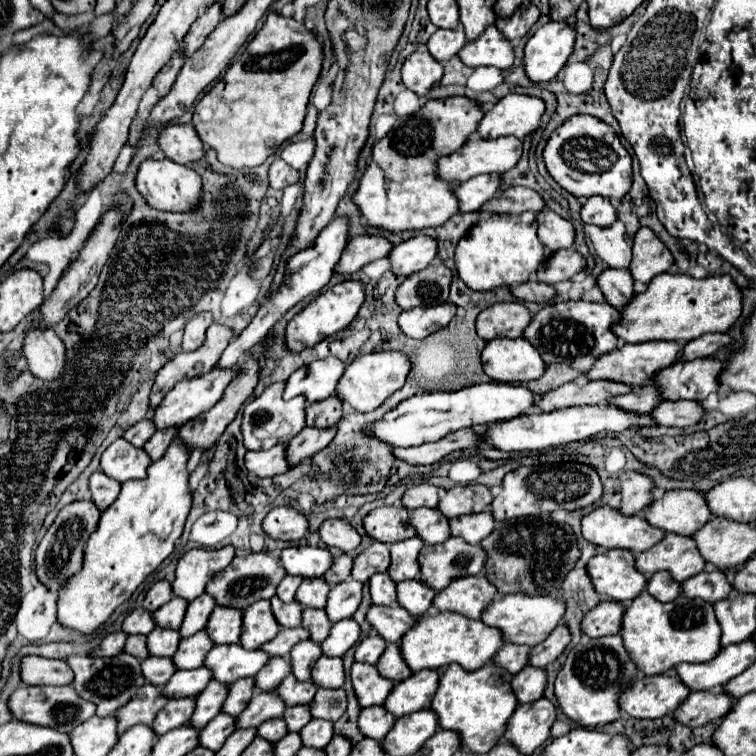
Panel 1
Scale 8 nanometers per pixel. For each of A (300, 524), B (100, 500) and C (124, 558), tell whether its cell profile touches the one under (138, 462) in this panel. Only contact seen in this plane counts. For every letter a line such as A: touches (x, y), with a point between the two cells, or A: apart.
A: apart
B: touches (110, 477)
C: touches (139, 479)

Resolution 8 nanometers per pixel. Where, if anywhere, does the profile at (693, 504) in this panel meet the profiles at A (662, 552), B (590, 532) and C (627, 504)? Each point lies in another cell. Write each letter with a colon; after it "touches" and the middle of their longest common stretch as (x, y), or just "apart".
A: touches (678, 534)
B: touches (652, 525)
C: touches (646, 507)

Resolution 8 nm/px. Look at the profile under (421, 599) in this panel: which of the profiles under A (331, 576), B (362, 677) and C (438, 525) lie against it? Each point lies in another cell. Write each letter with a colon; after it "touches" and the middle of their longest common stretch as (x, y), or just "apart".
A: apart
B: apart
C: apart

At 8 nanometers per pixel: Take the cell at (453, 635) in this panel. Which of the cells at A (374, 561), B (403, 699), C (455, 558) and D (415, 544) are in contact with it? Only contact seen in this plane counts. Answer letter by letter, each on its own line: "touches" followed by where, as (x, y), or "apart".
A: apart
B: touches (427, 668)
C: apart
D: apart

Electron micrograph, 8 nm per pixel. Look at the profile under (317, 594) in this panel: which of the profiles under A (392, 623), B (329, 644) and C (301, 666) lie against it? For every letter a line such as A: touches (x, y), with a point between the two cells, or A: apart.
A: apart
B: apart
C: apart

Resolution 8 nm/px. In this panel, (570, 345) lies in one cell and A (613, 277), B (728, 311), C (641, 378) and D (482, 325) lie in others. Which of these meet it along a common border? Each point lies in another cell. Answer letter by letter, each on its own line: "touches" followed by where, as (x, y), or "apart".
A: touches (613, 306)
B: touches (616, 323)
C: touches (606, 353)
D: touches (527, 326)

